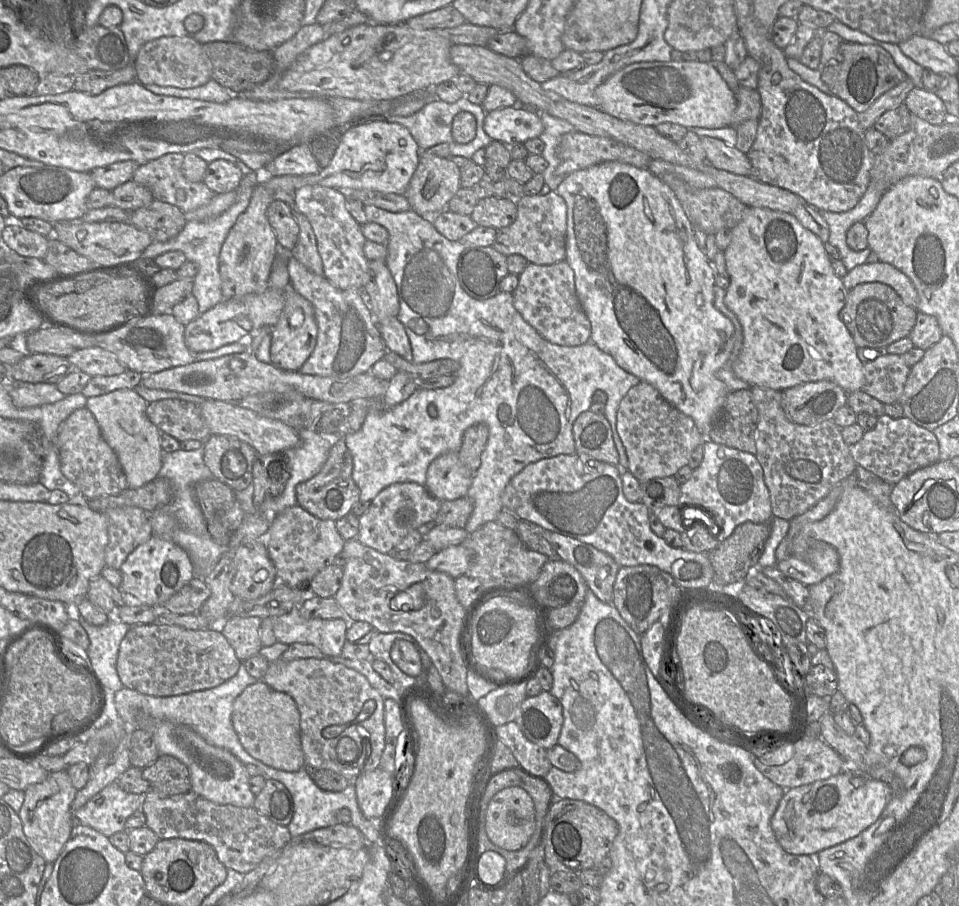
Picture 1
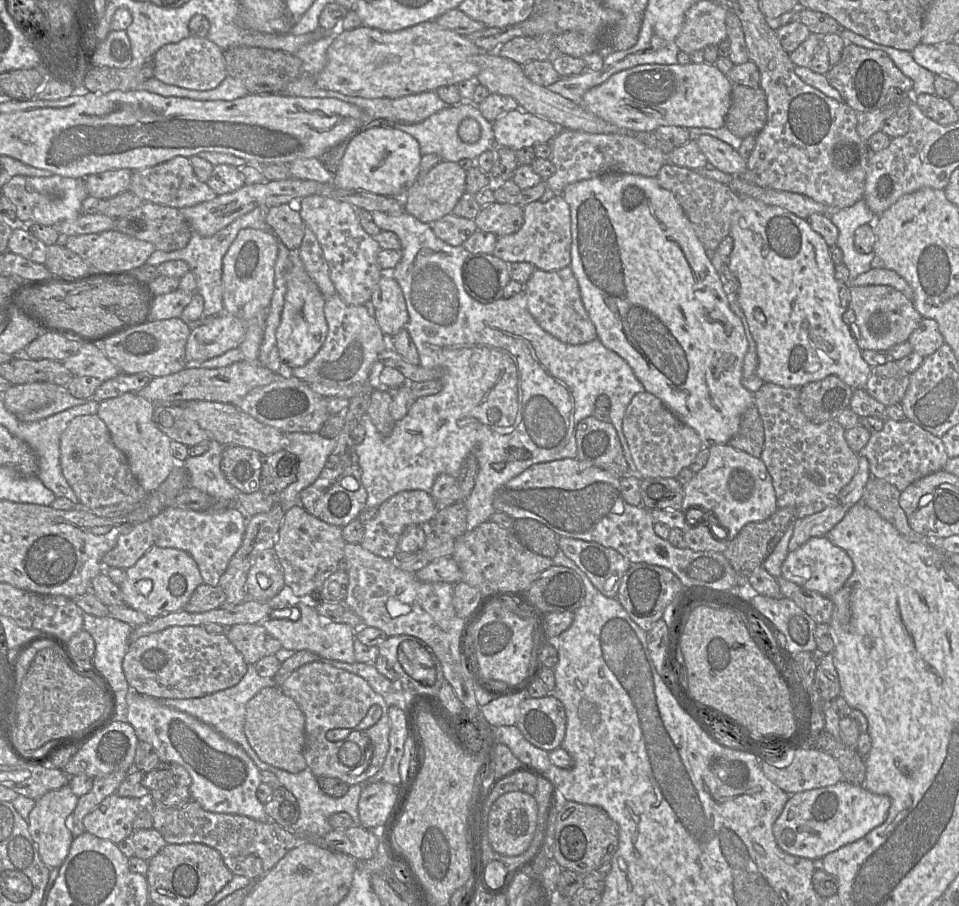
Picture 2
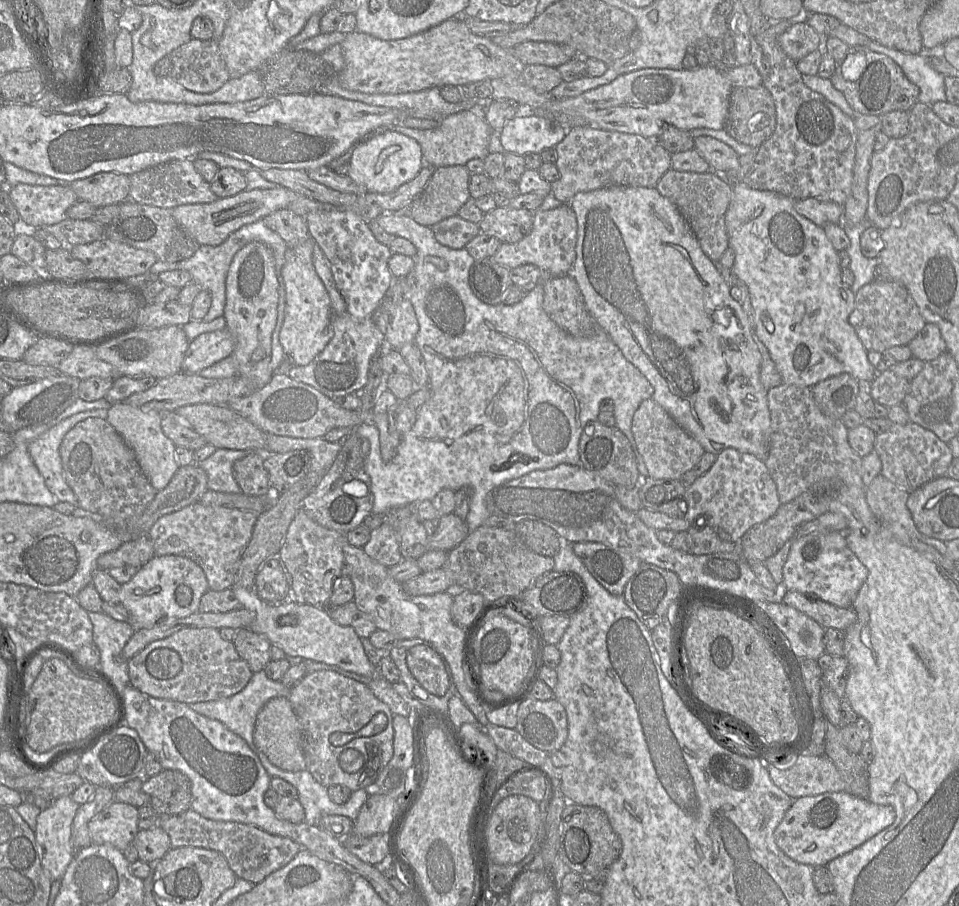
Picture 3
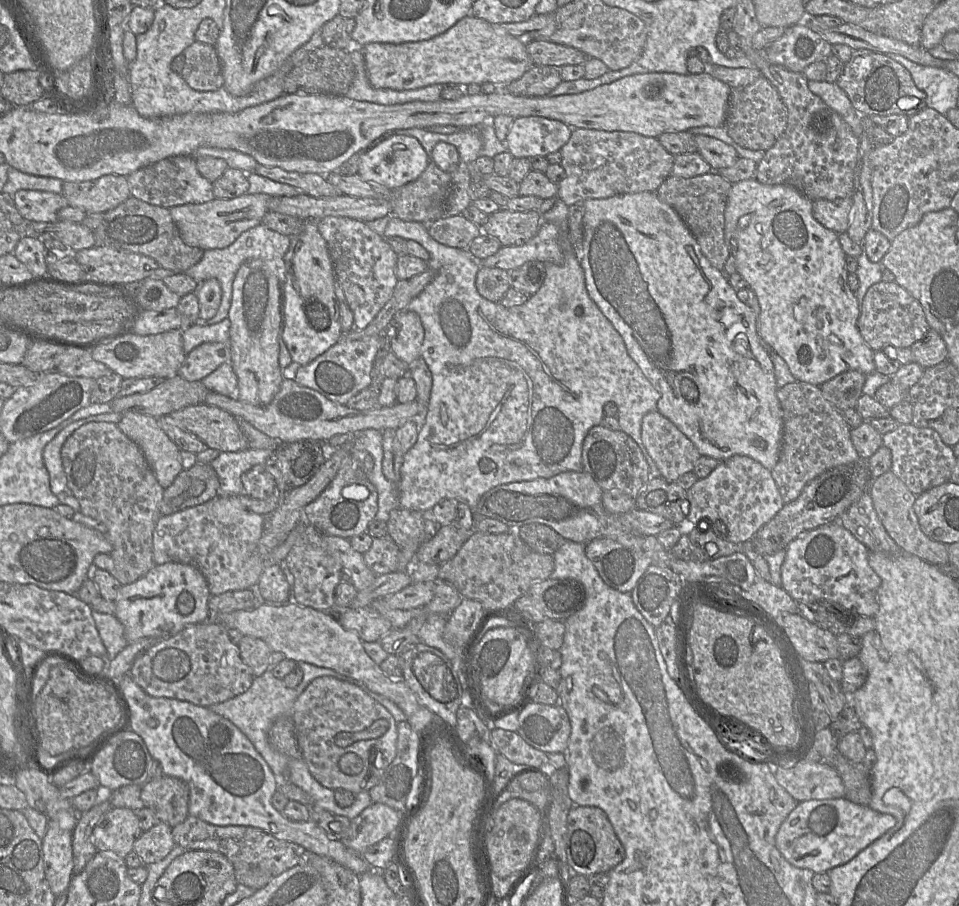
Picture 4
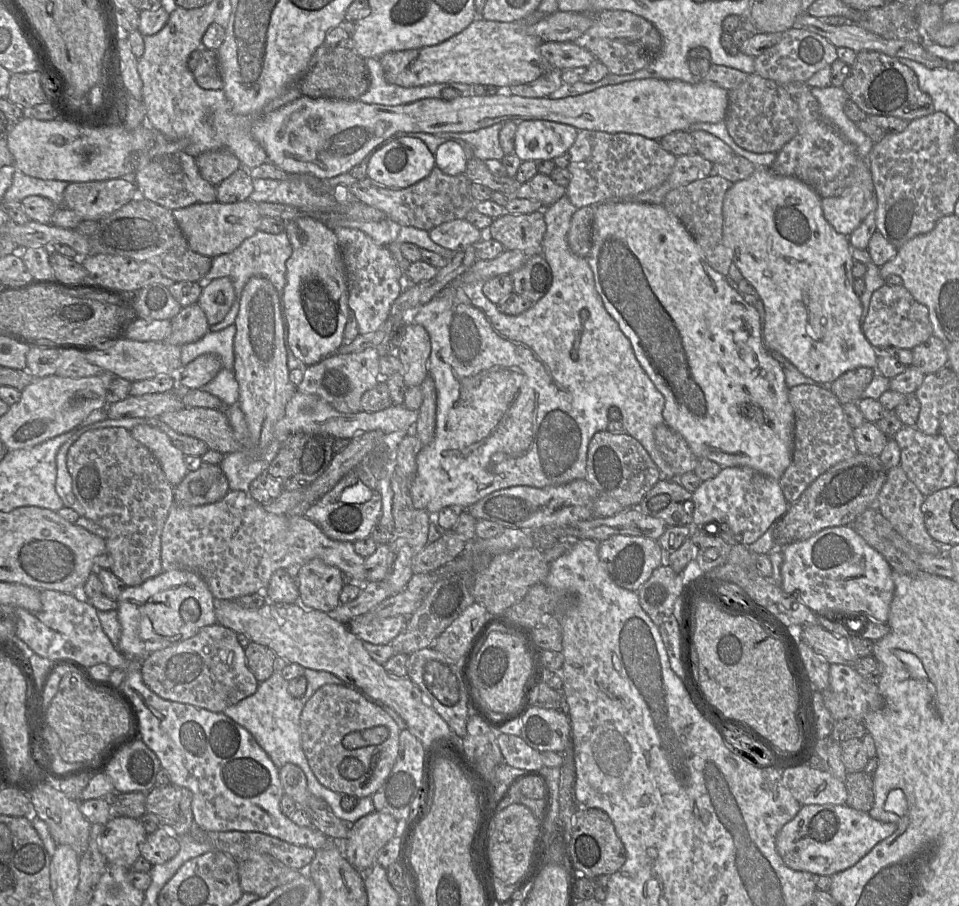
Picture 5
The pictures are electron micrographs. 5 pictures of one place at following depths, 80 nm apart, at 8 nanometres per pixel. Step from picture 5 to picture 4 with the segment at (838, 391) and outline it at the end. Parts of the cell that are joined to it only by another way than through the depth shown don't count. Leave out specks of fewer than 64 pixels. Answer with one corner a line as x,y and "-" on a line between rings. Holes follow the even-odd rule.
849,370
823,383
820,390
825,399
842,412
856,407
865,380
865,374

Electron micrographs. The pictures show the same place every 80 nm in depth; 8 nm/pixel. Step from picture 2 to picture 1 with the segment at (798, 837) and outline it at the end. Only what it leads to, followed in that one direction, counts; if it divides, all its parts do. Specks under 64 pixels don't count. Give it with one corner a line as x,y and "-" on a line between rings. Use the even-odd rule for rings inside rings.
846,771
825,780
786,789
774,815
771,828
782,849
793,855
815,856
822,850
856,837
875,823
892,798
891,788
883,781

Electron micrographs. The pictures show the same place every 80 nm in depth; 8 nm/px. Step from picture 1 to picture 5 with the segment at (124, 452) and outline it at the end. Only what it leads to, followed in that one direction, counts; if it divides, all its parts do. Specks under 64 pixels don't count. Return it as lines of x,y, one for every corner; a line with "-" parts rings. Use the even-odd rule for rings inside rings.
140,424
135,426
130,433
157,458
172,487
183,480
189,472
185,465
184,454
172,444
164,432
156,426

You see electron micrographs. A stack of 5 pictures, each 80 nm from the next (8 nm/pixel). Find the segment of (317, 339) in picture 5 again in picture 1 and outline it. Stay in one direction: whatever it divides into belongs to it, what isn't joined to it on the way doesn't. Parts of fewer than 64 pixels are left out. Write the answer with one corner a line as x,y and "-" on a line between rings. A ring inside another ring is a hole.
294,289
286,291
286,300
278,323
272,327
271,363
286,371
298,371
312,354
318,335
314,307

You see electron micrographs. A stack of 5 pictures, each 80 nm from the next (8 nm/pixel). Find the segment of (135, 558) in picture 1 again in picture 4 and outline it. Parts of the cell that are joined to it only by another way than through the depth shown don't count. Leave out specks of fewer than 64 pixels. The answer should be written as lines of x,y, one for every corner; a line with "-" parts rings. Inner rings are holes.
168,562
154,565
135,582
122,585
115,601
115,616
124,626
128,643
142,638
162,640
187,625
207,621
211,615
208,608
210,596
207,581
197,568
184,563

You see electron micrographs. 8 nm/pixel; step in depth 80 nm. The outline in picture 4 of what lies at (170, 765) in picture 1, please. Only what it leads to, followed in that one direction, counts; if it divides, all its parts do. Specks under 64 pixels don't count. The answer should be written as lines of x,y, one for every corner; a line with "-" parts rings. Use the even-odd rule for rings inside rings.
163,775
160,779
149,779
141,786
141,799
159,822
174,827
189,815
188,784
176,777

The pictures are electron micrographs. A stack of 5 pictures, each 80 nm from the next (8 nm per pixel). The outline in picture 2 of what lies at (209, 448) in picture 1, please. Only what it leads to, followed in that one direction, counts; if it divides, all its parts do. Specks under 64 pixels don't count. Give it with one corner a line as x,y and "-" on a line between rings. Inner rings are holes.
223,446
221,469
226,479
241,492
259,491
262,455
243,446

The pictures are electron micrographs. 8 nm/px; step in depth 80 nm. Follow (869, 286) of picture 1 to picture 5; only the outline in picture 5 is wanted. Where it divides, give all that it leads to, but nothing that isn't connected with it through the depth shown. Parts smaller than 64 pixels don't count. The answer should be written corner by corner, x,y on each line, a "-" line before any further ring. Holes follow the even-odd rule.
886,283
873,292
861,329
875,349
898,347
912,350
933,335
927,307
917,302
903,285

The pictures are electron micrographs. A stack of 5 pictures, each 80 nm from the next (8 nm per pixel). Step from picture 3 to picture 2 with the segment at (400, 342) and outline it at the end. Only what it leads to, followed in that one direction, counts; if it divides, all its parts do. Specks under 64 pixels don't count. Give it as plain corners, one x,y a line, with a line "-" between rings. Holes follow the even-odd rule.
383,271
370,300
374,308
374,317
387,337
387,342
389,337
405,329
409,321
402,289
395,278
389,274

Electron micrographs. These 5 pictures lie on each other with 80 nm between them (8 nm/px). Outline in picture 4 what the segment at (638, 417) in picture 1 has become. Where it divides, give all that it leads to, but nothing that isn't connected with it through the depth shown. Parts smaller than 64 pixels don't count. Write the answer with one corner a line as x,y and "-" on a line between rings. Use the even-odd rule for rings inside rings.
658,410
643,417
641,438
660,476
670,482
693,471
701,456
695,445

